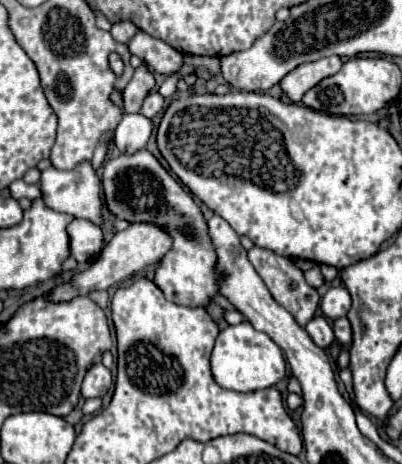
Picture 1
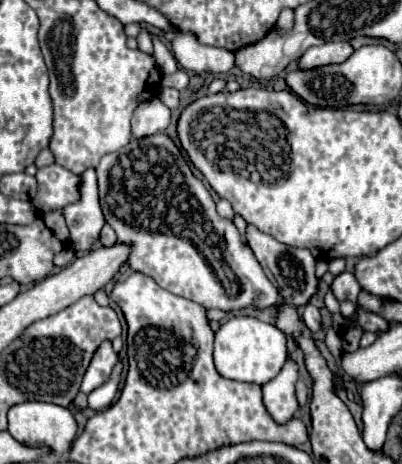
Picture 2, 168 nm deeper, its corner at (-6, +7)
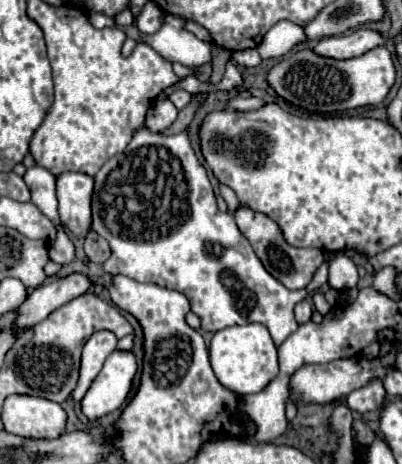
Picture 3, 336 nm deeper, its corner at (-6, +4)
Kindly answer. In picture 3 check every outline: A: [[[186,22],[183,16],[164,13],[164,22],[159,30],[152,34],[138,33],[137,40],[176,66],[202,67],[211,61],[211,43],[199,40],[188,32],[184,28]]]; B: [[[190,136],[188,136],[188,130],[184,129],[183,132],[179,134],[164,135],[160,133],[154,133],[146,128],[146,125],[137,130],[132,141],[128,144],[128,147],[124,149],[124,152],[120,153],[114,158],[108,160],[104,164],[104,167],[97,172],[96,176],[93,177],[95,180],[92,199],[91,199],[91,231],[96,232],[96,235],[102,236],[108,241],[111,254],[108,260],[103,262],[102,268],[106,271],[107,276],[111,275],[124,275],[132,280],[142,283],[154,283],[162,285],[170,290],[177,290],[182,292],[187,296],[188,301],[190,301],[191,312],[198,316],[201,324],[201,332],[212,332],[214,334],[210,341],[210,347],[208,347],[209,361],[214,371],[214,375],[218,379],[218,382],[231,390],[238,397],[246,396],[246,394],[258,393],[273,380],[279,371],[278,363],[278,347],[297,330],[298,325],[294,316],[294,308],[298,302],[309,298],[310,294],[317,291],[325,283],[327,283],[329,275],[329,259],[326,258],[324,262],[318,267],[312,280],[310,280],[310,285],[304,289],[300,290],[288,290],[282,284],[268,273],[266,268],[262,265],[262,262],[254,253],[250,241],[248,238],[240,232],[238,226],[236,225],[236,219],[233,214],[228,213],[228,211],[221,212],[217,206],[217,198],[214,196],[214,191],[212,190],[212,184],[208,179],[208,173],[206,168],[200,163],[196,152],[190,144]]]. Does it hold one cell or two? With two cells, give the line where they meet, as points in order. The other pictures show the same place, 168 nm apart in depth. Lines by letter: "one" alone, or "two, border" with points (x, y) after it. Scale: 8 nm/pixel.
A: one
B: two, border (214, 334), (219, 329), (230, 325), (251, 322), (261, 323), (277, 347)

